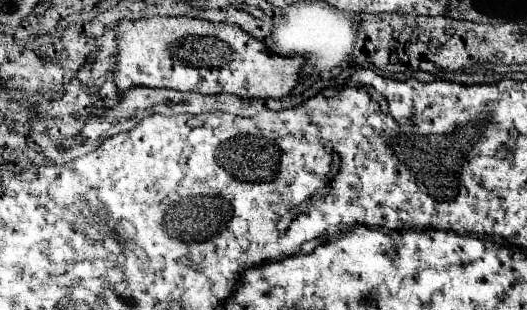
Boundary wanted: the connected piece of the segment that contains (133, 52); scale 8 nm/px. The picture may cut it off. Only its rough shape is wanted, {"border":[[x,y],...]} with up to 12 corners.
{"border":[[123,19],[117,91],[281,99],[303,57],[231,23]]}

